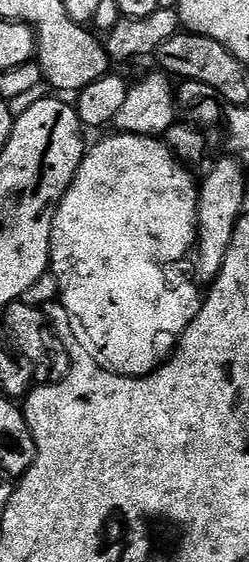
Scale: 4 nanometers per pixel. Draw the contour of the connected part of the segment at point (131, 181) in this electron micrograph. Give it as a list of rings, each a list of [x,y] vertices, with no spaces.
[[[116,127],[120,129],[99,129],[93,130],[92,134],[88,138],[81,140],[76,147],[76,155],[72,162],[70,163],[70,171],[66,175],[64,180],[64,189],[60,192],[60,198],[54,203],[52,208],[52,214],[48,220],[48,242],[44,244],[44,255],[46,258],[46,277],[50,282],[51,292],[54,294],[54,305],[60,308],[60,313],[68,321],[73,321],[74,324],[80,328],[80,333],[84,336],[84,345],[86,348],[87,356],[91,357],[92,360],[97,361],[107,373],[113,373],[116,377],[127,377],[129,379],[139,379],[142,377],[149,376],[146,371],[146,366],[144,366],[144,361],[146,360],[146,354],[151,351],[152,345],[164,345],[168,350],[171,350],[172,344],[179,339],[181,333],[187,329],[189,323],[193,321],[196,316],[196,307],[198,304],[198,277],[196,281],[196,269],[192,264],[198,261],[198,245],[195,240],[188,241],[188,225],[184,222],[184,205],[180,202],[180,197],[192,197],[192,199],[199,198],[200,196],[200,186],[202,184],[201,178],[198,176],[197,170],[193,166],[189,165],[183,157],[180,156],[180,152],[177,149],[172,148],[167,141],[164,140],[163,136],[160,135],[148,135],[145,141],[128,141],[134,136],[133,130],[128,127]]]

